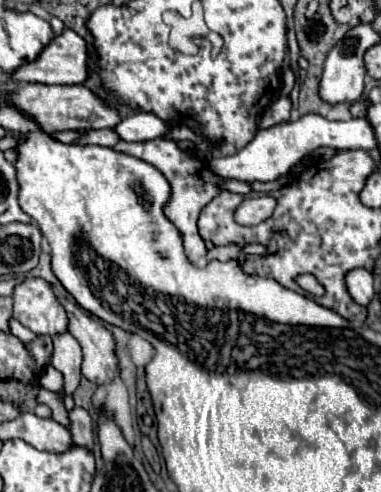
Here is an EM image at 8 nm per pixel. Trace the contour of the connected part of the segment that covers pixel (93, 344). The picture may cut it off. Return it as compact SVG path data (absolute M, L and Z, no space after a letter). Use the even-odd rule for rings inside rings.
M58 296L66 314L70 318L68 332L80 342L84 352L82 376L94 384L112 382L110 374L118 374L116 340L110 330L98 324L84 308L80 308L72 298Z

